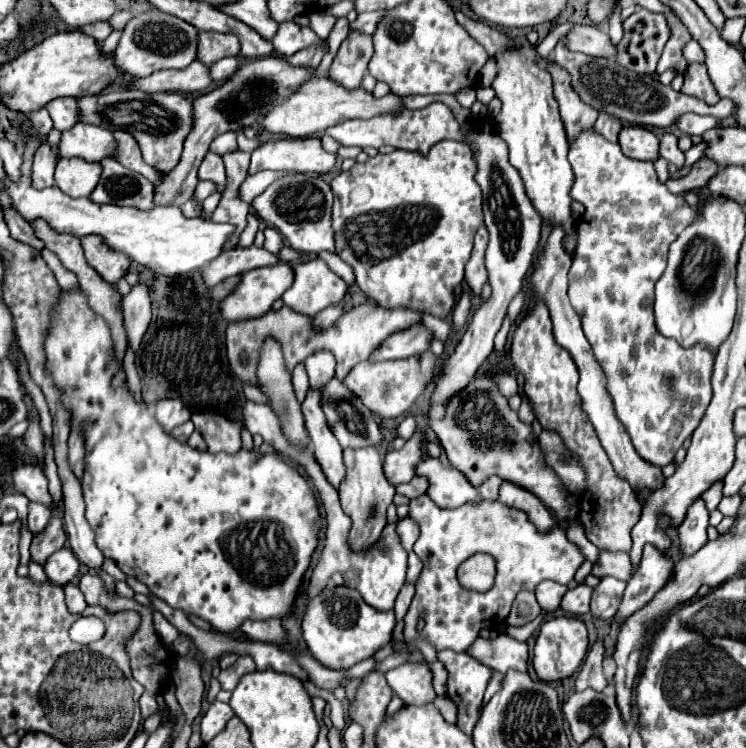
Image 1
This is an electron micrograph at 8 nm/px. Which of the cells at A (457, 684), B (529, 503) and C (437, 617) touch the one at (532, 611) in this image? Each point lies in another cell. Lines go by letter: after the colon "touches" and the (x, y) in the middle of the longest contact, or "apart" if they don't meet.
A: apart
B: apart
C: touches (513, 602)

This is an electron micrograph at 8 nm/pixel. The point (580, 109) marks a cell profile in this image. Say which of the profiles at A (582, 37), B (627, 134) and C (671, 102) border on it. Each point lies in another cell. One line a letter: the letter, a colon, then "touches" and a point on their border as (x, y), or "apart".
A: apart
B: apart
C: touches (573, 88)

